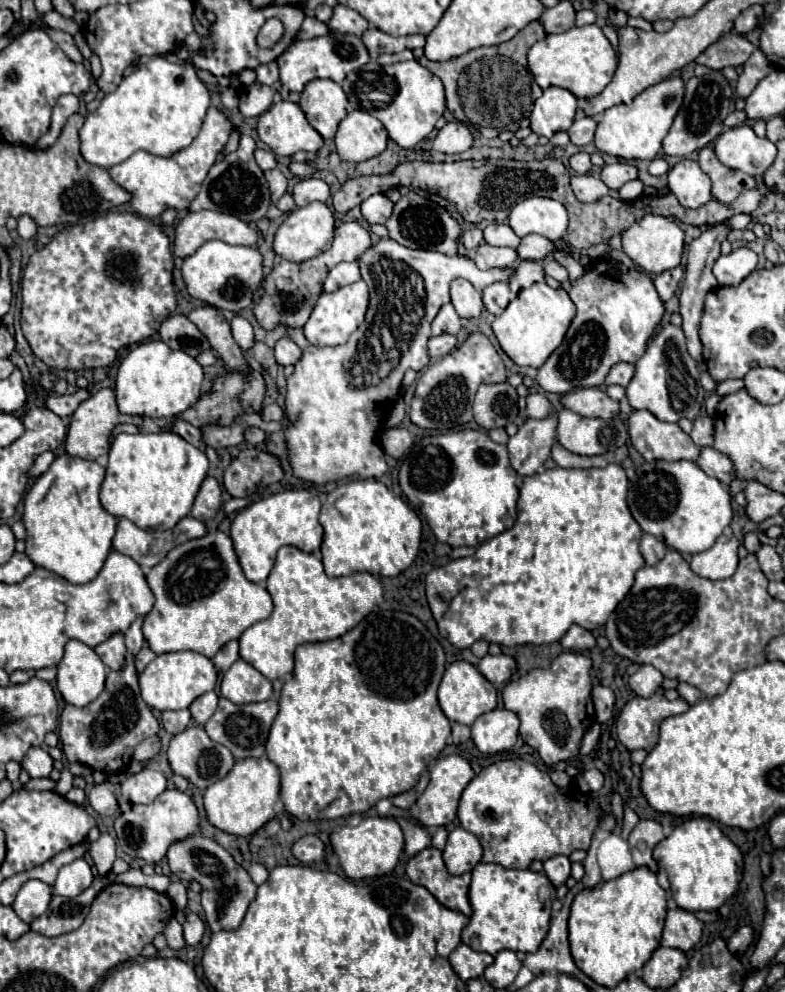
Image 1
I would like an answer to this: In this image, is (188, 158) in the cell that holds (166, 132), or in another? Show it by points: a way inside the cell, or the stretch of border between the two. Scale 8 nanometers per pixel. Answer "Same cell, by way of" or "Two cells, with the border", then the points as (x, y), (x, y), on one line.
Two cells, with the border (108, 170), (113, 165), (122, 163), (137, 151), (146, 151), (157, 157), (170, 157), (182, 151), (199, 135), (210, 106)

